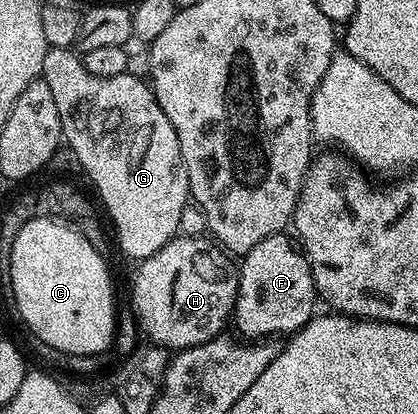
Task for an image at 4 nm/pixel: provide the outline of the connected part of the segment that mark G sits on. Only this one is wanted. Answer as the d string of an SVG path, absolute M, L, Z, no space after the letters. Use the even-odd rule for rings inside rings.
M56 46L50 47L45 52L41 81L49 84L49 88L53 91L53 101L57 103L57 112L61 112L63 142L70 146L73 152L77 152L77 160L81 160L81 168L85 178L88 178L95 185L95 190L99 193L99 198L103 201L103 206L107 209L107 214L111 217L111 222L115 225L116 232L119 233L120 248L129 257L135 258L134 260L148 258L157 253L161 248L165 248L165 244L169 244L172 238L180 233L179 225L183 222L183 209L186 208L187 202L189 206L191 189L187 179L187 169L181 156L181 144L177 144L177 132L173 132L173 124L169 124L169 116L165 116L165 112L161 112L150 85L142 77L130 73L114 74L111 78L97 76L85 68L82 57L74 49L57 48Z

